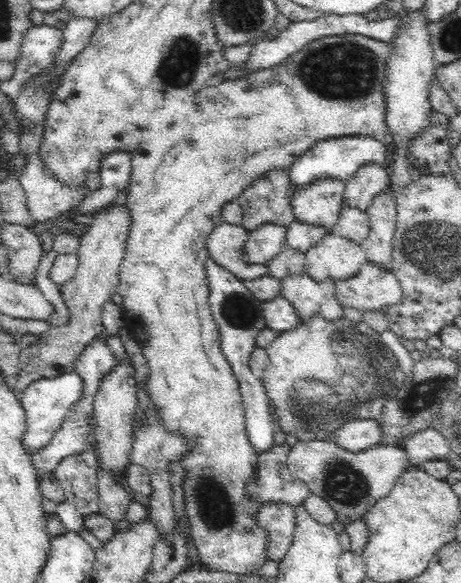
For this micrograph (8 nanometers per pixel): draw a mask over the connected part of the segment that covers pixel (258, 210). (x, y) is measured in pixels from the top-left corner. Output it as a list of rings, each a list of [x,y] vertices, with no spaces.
[[[290,169],[267,172],[235,200],[242,211],[241,226],[248,231],[269,223],[287,227],[294,221],[291,202],[296,190]]]

